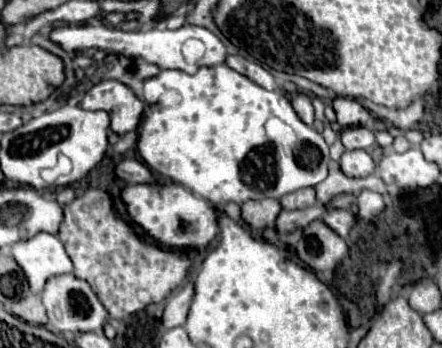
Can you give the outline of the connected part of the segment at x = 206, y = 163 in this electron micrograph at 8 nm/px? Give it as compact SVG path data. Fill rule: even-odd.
M226 64L202 66L196 74L162 70L158 76L144 80L142 98L148 104L148 110L138 128L138 152L144 158L146 166L154 174L174 180L214 204L244 204L246 200L282 198L284 194L296 192L300 188L316 186L328 176L330 152L322 134L314 126L308 126L298 118L284 94L258 86L248 76L232 70ZM270 116L280 116L288 120L288 126L294 128L298 136L298 148L294 150L294 154L288 156L284 150L276 150L274 144L270 144L270 140L266 138L264 124Z

